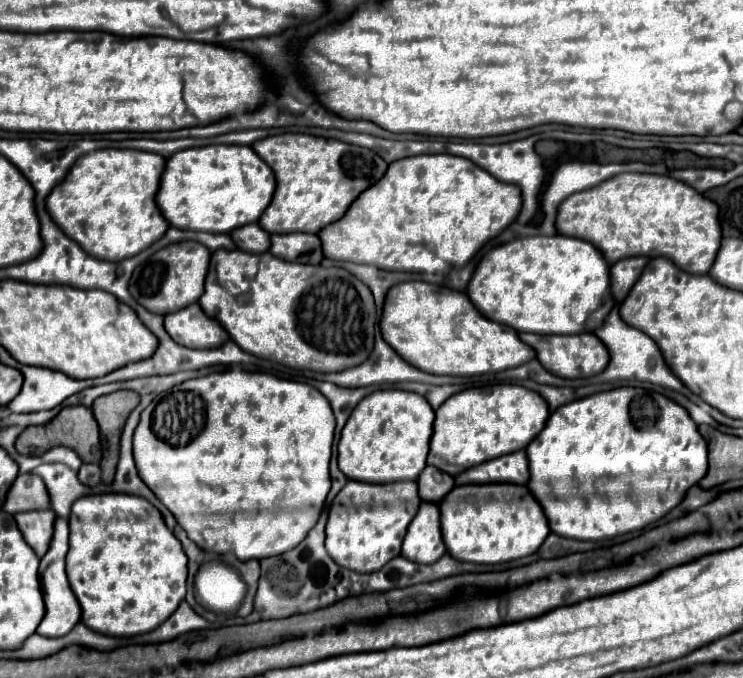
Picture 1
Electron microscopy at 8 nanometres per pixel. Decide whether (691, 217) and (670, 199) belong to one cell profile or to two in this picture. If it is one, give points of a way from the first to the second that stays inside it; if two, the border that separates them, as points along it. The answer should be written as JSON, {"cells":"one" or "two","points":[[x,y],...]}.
{"cells":"one","points":[[677,217]]}

